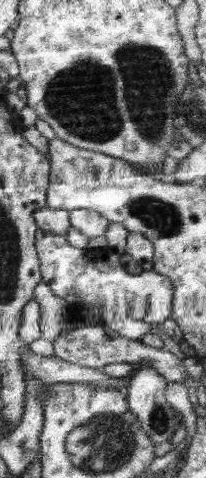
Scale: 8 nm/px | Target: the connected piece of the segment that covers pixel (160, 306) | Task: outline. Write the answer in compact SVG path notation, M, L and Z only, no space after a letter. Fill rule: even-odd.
M43 229L37 231L37 252L41 258L41 272L43 280L50 285L56 297L66 299L71 306L68 318L75 326L83 323L84 317L72 317L72 313L86 313L88 307L94 307L94 315L102 317L109 328L115 327L115 331L122 337L131 340L144 339L149 333L150 323L160 325L170 319L174 311L175 287L172 280L165 275L152 271L142 271L140 274L132 274L126 271L126 267L120 261L120 254L108 247L93 250L79 249L70 245L66 236L59 236Z

